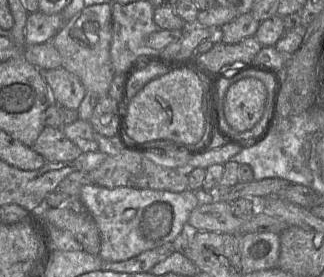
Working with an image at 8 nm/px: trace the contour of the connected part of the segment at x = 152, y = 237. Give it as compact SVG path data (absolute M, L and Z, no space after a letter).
M81 184L78 198L93 217L100 232L99 256L105 261L124 261L146 250L173 242L187 228L191 211L198 205L195 192L171 192L119 186L107 188Z

